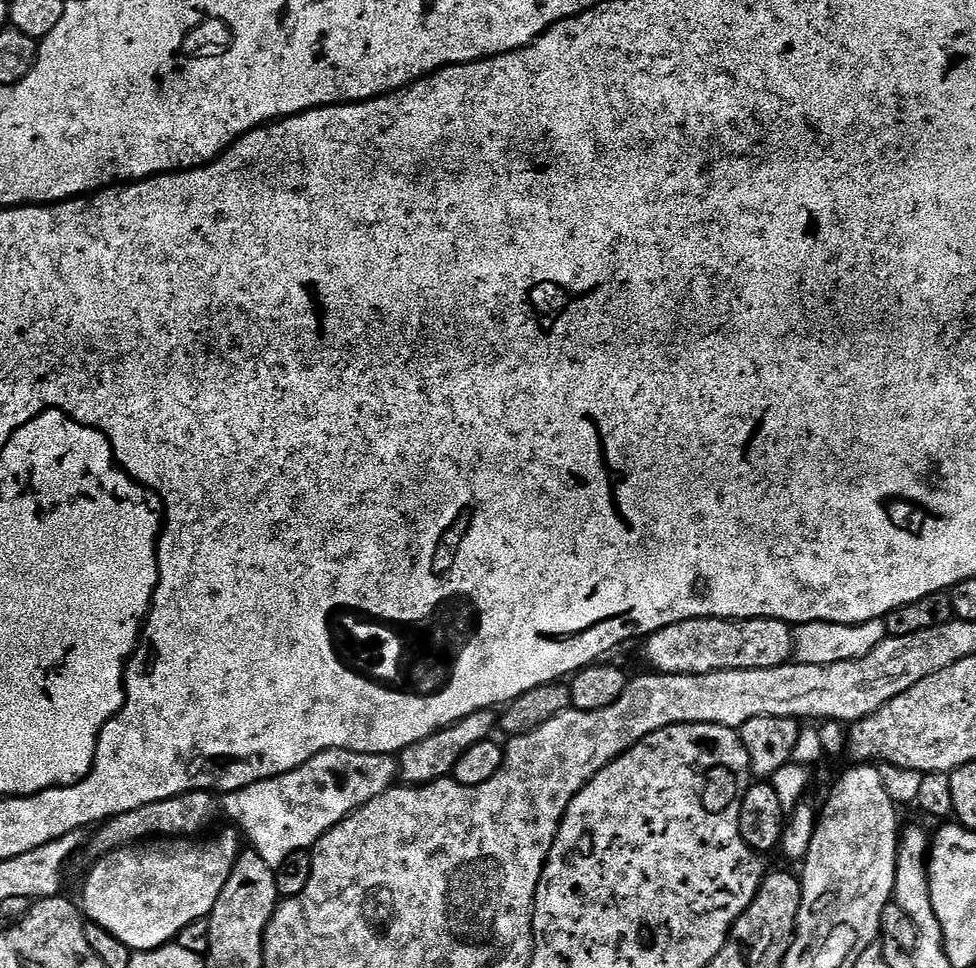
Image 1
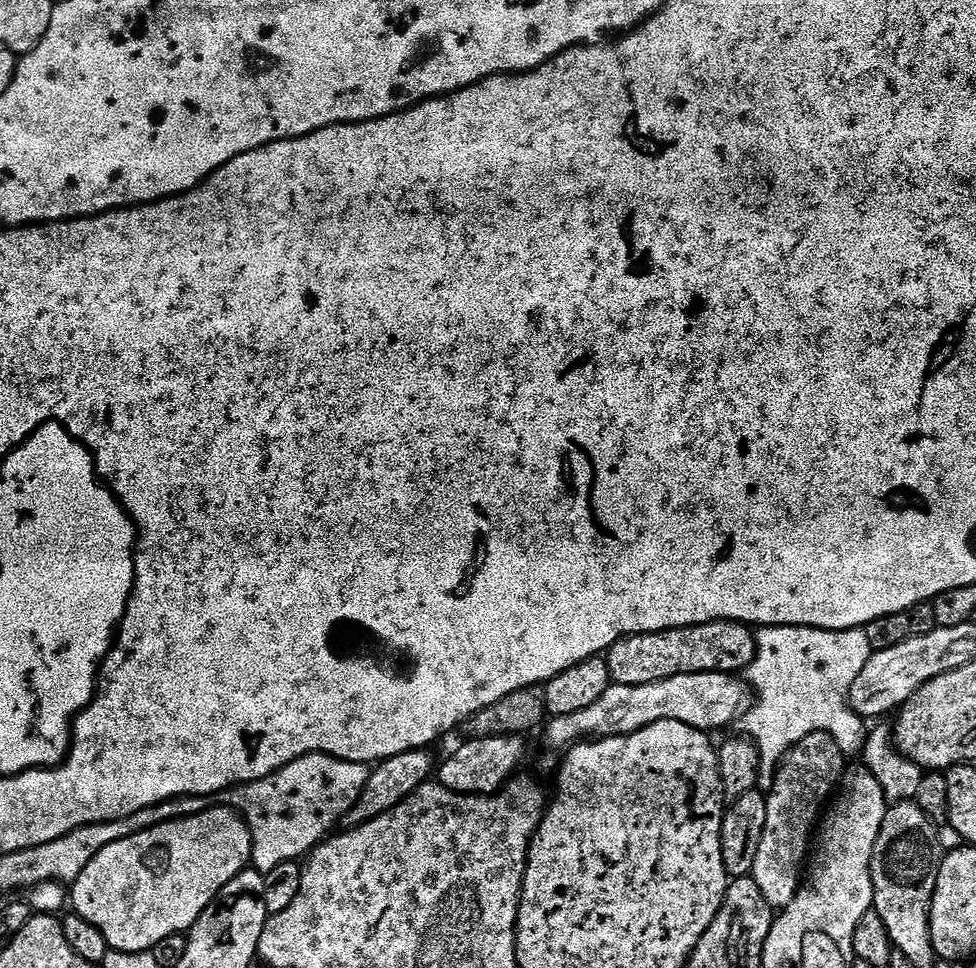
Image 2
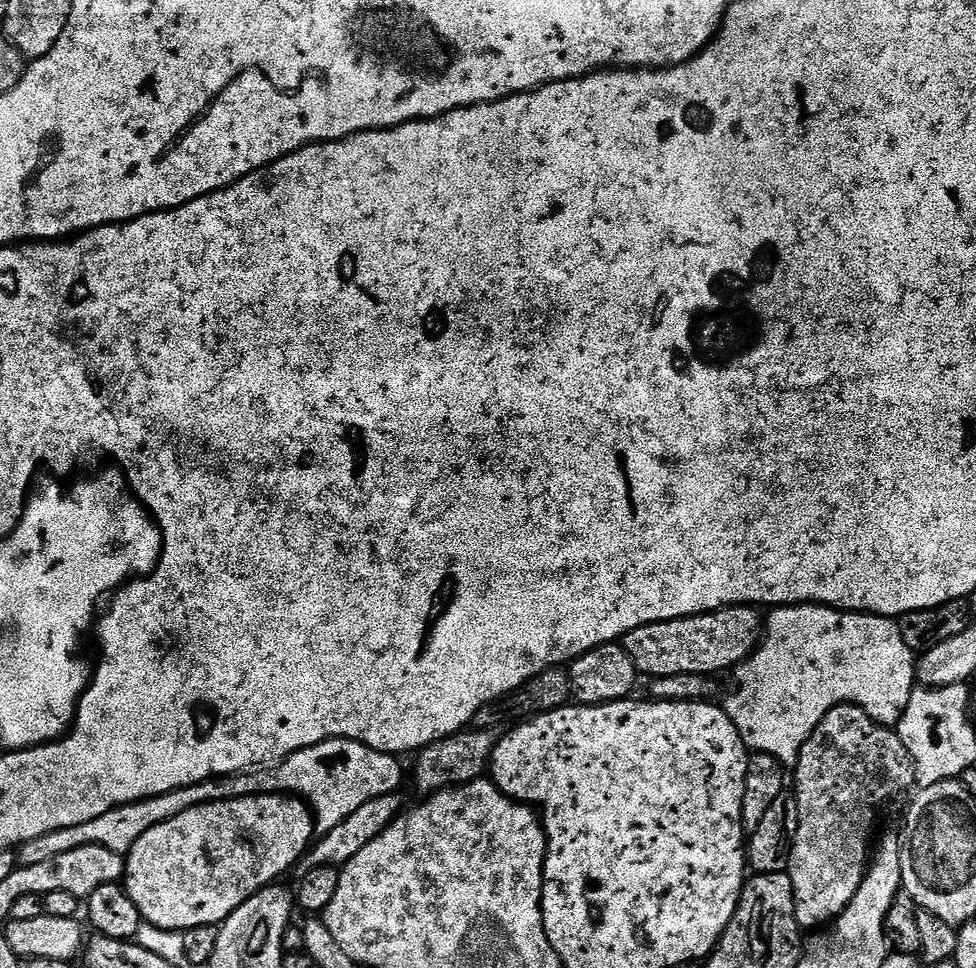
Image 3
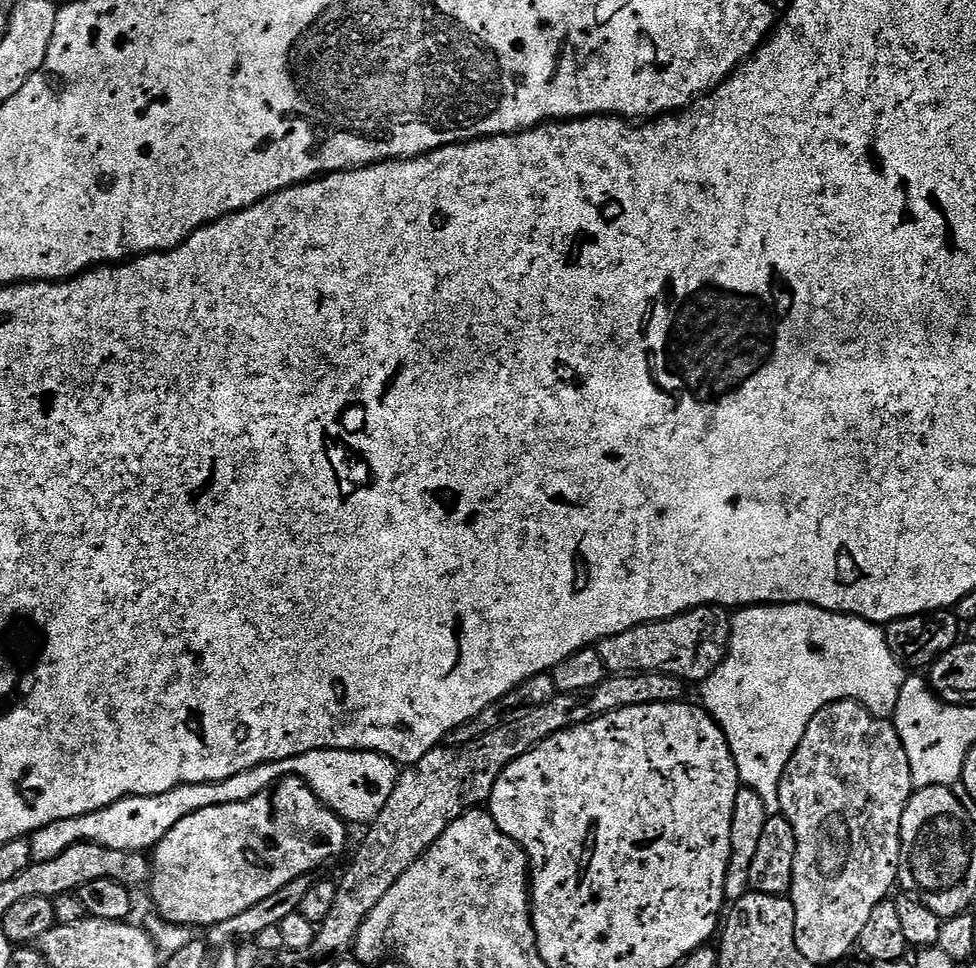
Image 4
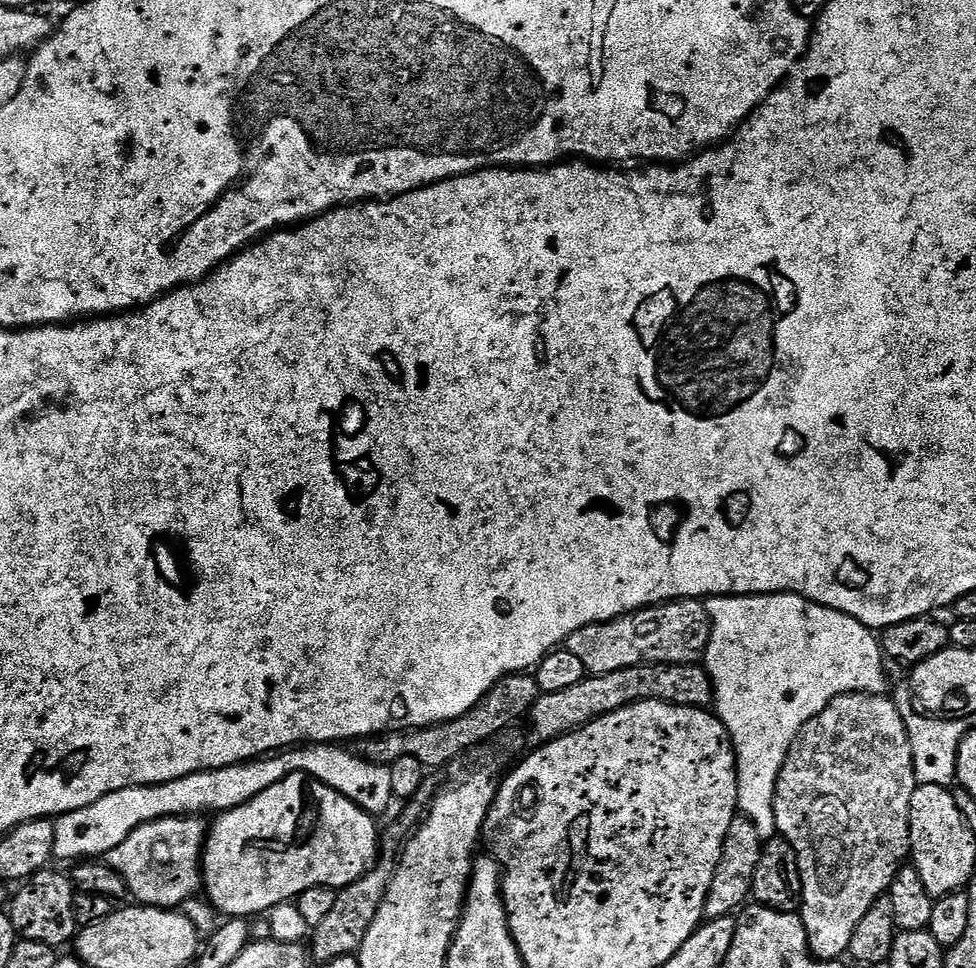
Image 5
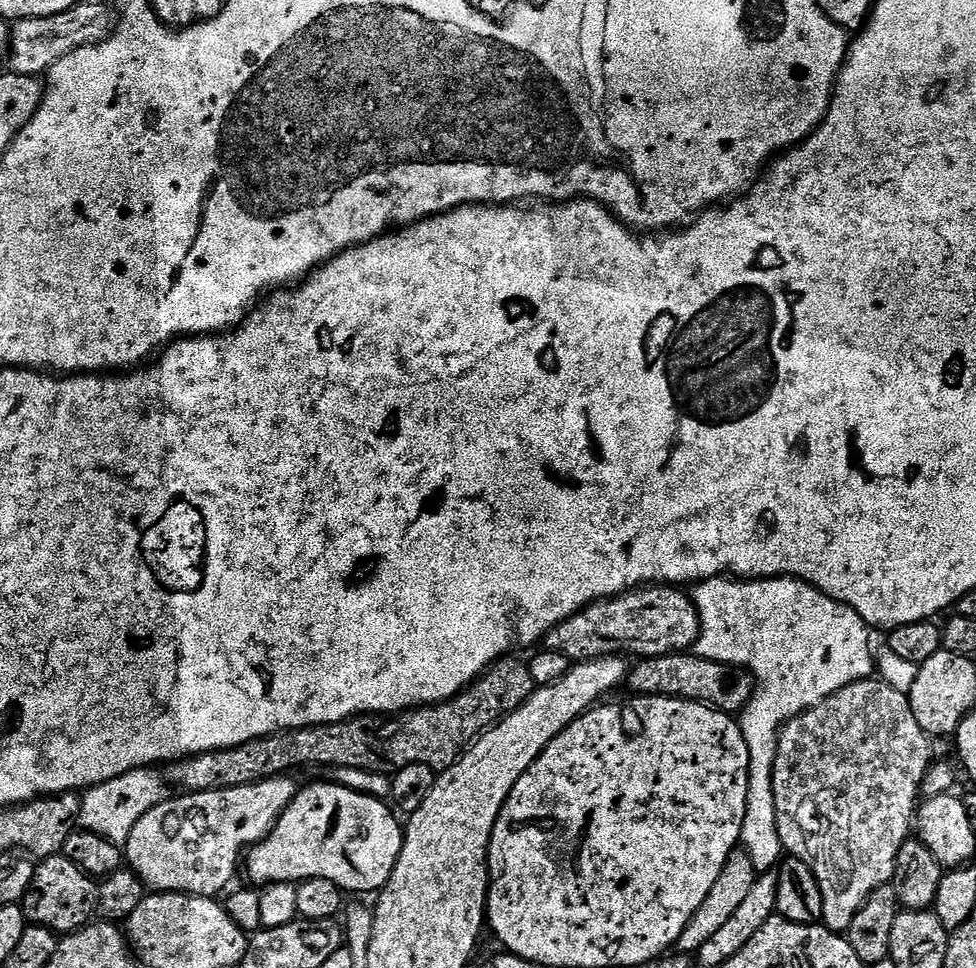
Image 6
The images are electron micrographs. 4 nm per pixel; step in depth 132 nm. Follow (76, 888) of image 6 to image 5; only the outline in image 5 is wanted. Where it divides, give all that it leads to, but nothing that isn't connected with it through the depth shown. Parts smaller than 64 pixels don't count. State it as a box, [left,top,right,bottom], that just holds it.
[10,870,78,950]

